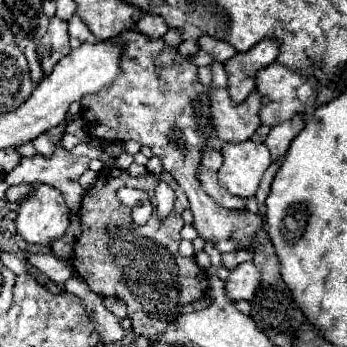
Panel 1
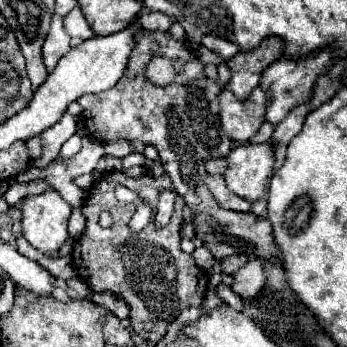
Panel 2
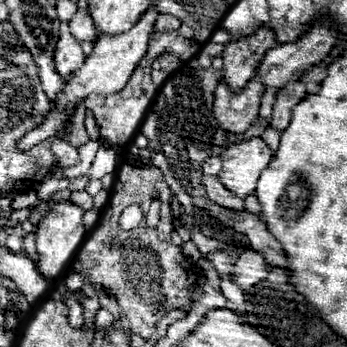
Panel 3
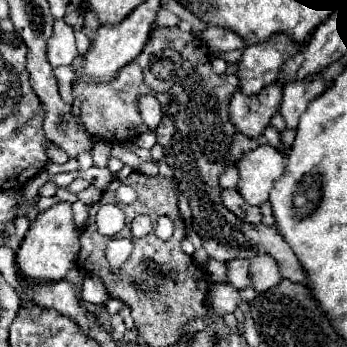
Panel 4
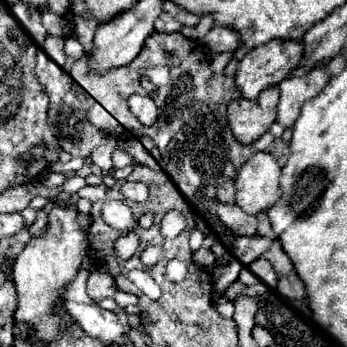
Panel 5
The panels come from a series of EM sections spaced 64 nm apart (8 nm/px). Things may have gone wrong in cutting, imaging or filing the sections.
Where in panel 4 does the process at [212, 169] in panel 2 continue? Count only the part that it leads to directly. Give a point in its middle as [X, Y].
[230, 178]

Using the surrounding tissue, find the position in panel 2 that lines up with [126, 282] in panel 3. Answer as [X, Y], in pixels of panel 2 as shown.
[137, 289]

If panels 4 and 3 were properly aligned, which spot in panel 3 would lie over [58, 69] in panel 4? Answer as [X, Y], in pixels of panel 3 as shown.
[69, 76]

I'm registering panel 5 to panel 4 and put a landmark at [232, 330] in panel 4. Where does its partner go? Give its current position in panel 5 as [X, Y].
[236, 326]

